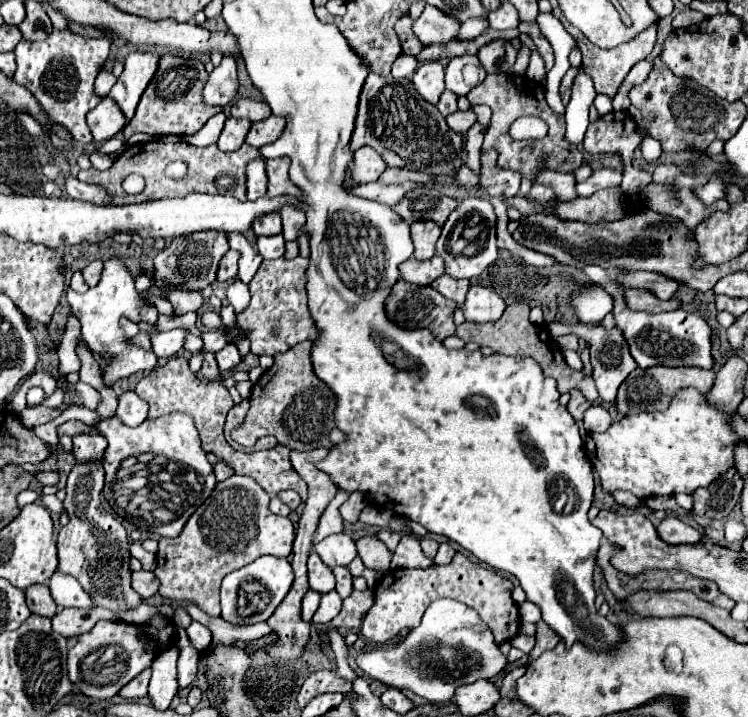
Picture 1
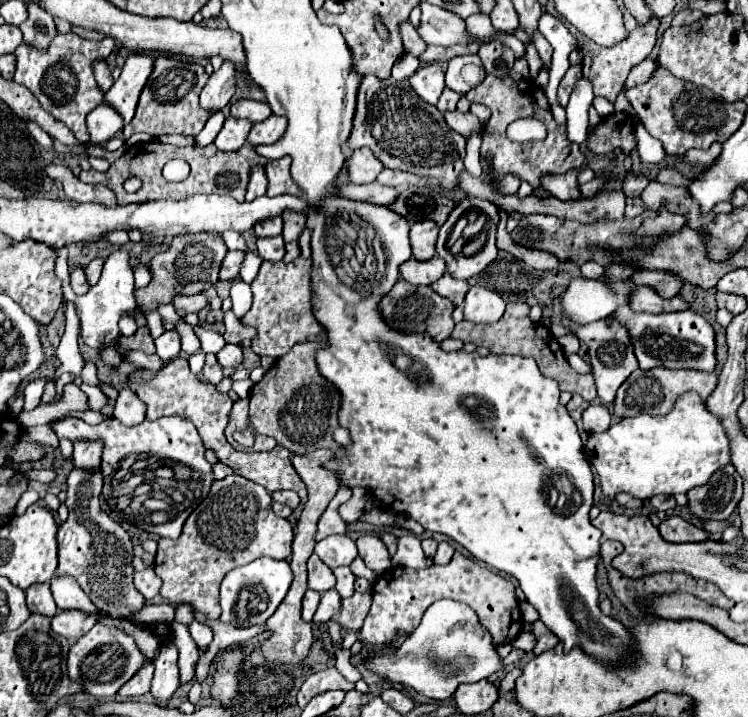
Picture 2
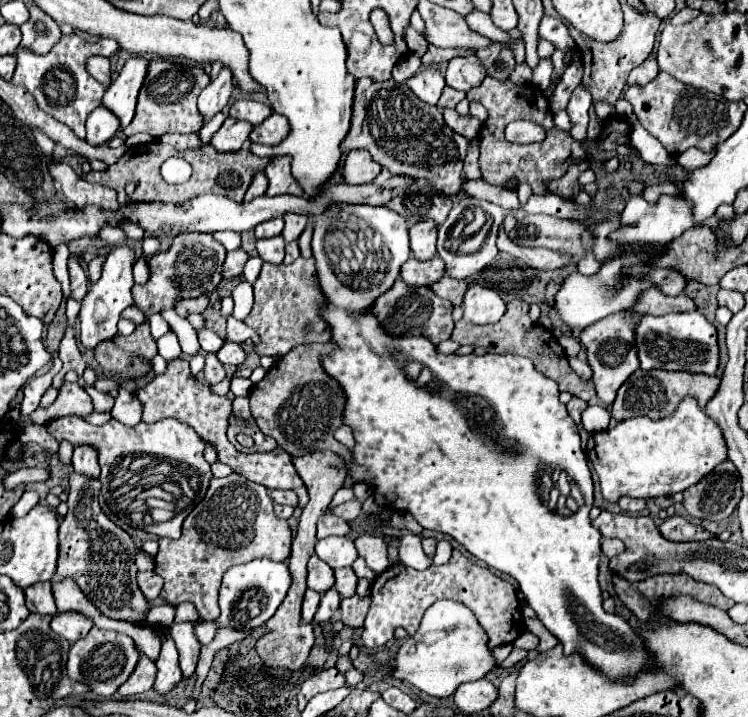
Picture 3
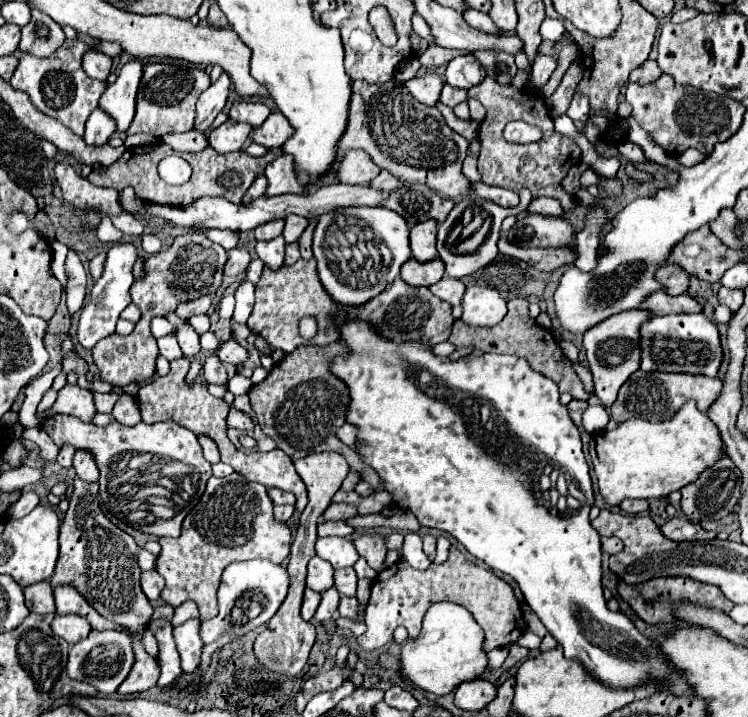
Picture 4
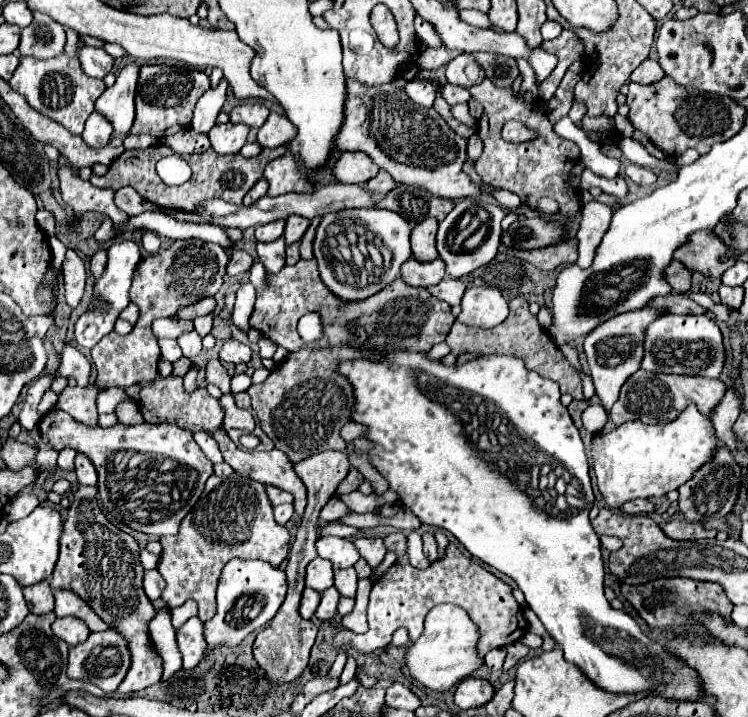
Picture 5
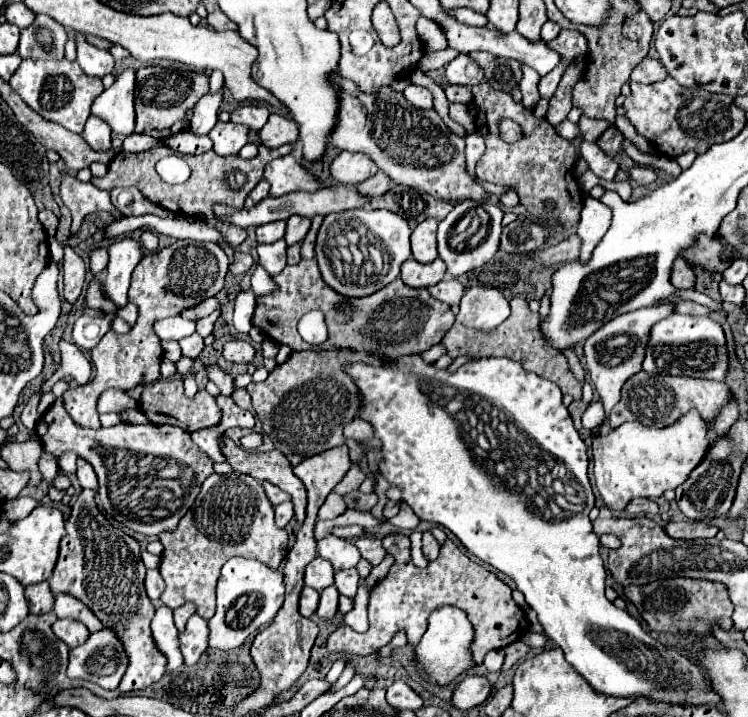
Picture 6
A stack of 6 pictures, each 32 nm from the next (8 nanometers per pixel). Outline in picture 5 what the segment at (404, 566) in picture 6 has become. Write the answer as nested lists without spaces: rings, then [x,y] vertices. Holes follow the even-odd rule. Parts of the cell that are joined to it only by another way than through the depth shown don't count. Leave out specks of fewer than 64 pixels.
[[[392,532],[390,536],[384,538],[384,544],[388,550],[396,552],[398,560],[372,586],[368,604],[368,632],[354,634],[350,630],[340,630],[334,638],[334,644],[338,648],[356,648],[358,652],[374,652],[378,648],[386,648],[392,642],[392,634],[400,626],[404,626],[410,634],[410,640],[416,642],[422,632],[428,610],[434,604],[442,602],[450,602],[464,608],[476,622],[476,626],[480,628],[480,642],[478,642],[480,656],[484,656],[494,648],[504,648],[512,642],[518,642],[526,634],[528,624],[522,616],[522,608],[512,596],[512,588],[500,578],[496,578],[492,572],[482,568],[480,564],[466,558],[458,550],[458,546],[450,544],[446,548],[444,560],[432,562],[426,570],[418,570],[408,562],[406,536],[402,532]]]

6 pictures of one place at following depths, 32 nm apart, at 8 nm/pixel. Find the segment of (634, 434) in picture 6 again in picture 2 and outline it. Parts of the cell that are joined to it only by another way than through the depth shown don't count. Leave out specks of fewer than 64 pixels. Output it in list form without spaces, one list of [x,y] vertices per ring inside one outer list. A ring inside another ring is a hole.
[[[684,392],[666,416],[640,414],[622,418],[606,432],[590,434],[586,454],[600,476],[600,486],[606,496],[614,498],[618,492],[630,492],[640,500],[656,494],[672,496],[708,484],[714,472],[732,462],[730,440],[720,418],[708,412],[696,392]]]

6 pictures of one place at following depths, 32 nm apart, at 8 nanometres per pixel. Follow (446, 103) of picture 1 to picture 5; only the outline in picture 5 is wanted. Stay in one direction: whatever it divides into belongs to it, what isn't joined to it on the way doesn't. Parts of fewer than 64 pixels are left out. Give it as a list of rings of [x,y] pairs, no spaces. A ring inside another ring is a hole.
[[[444,84],[442,86],[442,98],[454,106],[454,104],[460,104],[460,102],[468,102],[470,100],[470,92],[466,88],[460,88],[460,86],[452,86],[452,84]]]

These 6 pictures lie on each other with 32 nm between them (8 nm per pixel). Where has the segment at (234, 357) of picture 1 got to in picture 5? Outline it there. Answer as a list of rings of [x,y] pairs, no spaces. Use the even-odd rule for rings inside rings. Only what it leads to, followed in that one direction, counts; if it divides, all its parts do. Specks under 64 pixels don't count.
[[[228,340],[228,342],[224,342],[224,346],[222,346],[222,350],[220,350],[218,356],[224,362],[232,362],[232,364],[244,362],[246,364],[250,360],[252,352],[250,352],[250,348],[246,344],[242,344],[238,340]]]

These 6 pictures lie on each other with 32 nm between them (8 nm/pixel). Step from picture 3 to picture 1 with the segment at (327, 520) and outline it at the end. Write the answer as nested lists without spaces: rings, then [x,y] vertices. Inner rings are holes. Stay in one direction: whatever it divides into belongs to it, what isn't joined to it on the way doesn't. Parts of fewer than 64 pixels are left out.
[[[328,508],[324,514],[322,514],[322,518],[320,518],[320,524],[318,524],[318,530],[316,530],[316,534],[314,534],[314,544],[318,544],[320,540],[324,540],[326,536],[330,536],[330,534],[338,534],[338,532],[342,532],[342,516],[340,516],[340,512],[338,512],[338,508]]]

